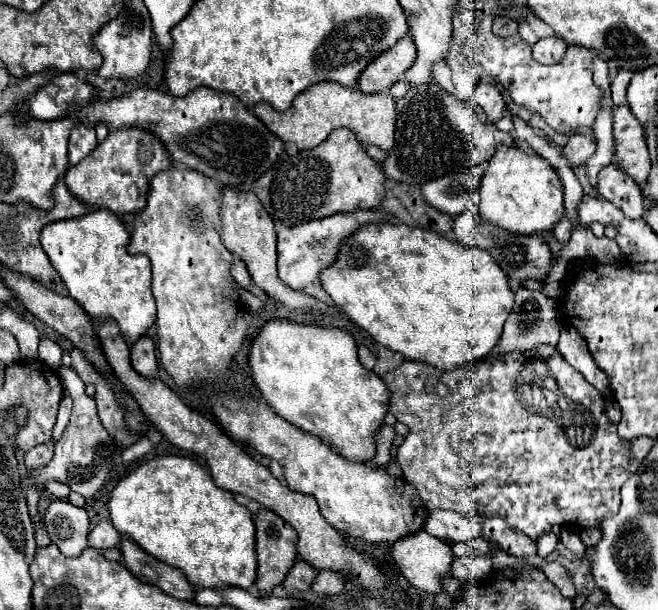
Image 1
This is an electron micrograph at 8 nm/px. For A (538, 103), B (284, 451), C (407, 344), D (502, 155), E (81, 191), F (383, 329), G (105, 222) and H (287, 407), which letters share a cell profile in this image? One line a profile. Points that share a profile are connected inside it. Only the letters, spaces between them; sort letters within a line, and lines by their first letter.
A
B
C F
D
E
G
H

